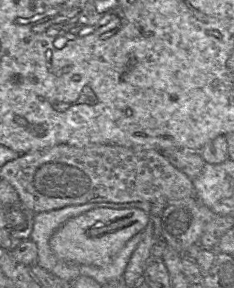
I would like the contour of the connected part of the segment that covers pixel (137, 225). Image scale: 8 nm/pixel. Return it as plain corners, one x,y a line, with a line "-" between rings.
97,208
71,218
50,238
49,245
55,256
65,263
100,266
109,263
125,244
136,234
143,232
149,222
149,214
139,208

